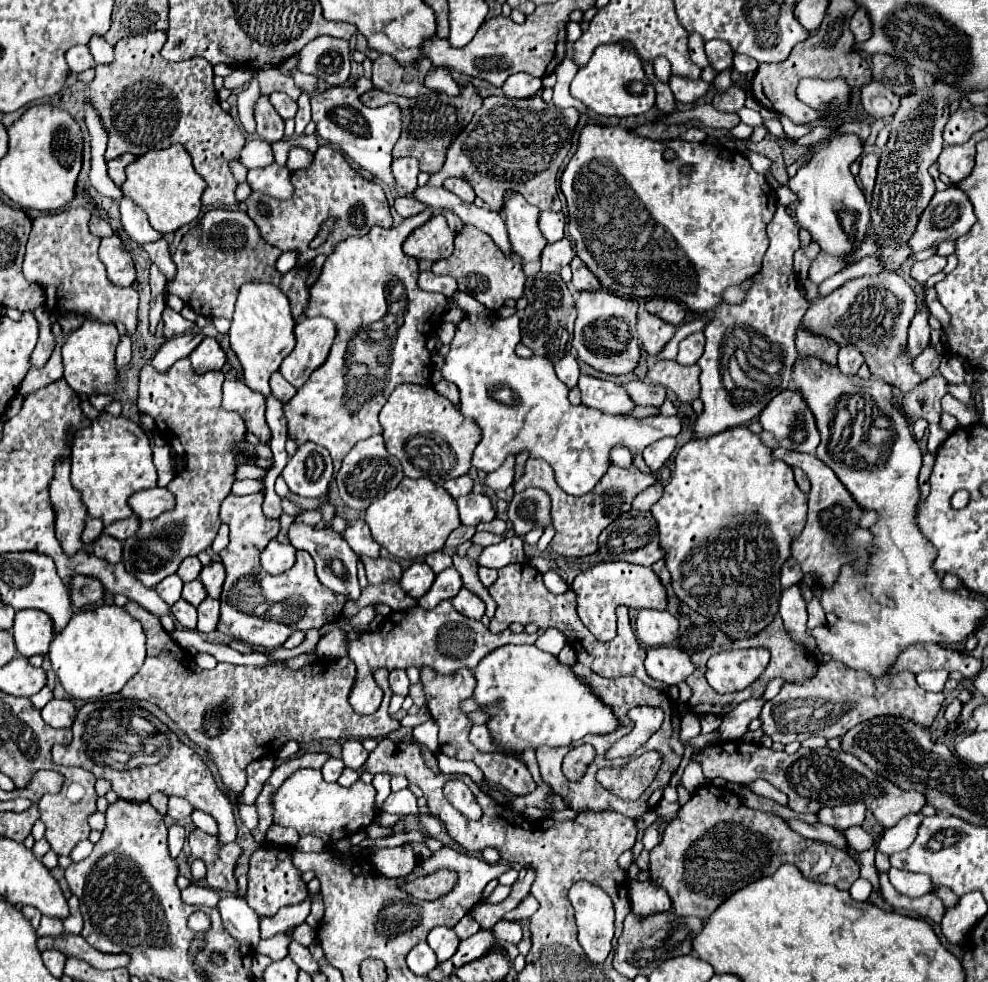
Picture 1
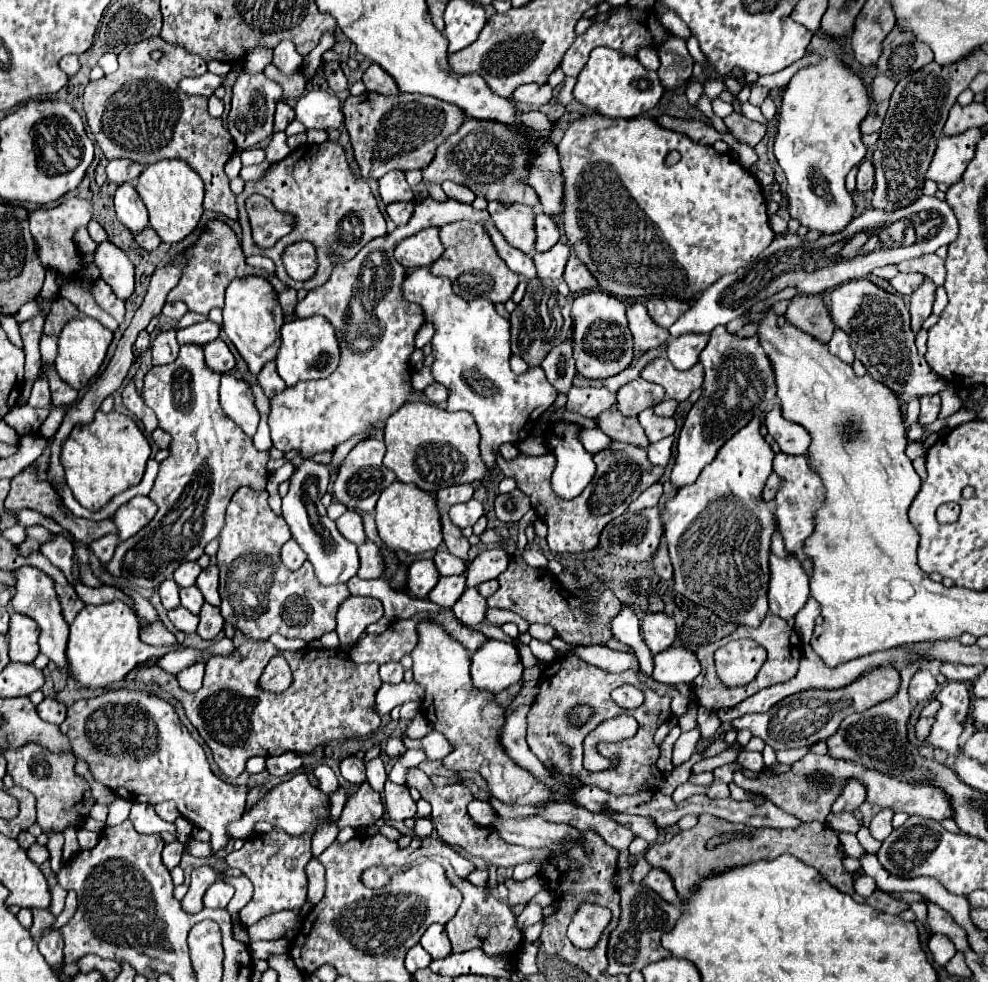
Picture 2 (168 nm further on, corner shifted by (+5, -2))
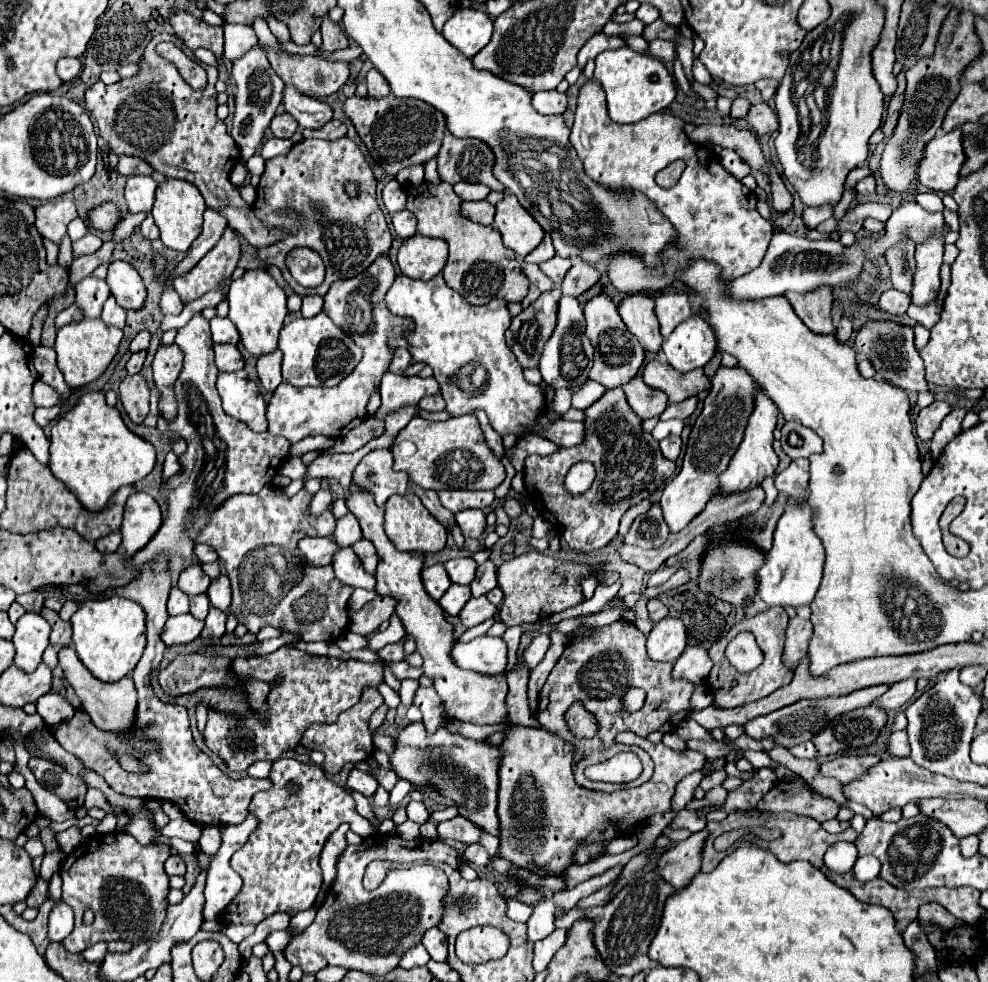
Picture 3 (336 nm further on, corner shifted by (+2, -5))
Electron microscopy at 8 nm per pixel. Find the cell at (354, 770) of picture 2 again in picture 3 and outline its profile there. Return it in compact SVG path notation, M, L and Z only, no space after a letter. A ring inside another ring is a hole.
M353 768L353 770L349 772L347 786L349 786L349 788L353 788L353 790L357 790L357 792L361 792L361 794L363 794L363 796L367 796L367 798L371 798L371 796L375 794L375 790L379 788L379 782L377 782L371 774L361 772L361 770Z

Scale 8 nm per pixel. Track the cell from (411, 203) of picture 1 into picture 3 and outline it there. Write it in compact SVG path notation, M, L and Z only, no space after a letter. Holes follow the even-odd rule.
M401 210L401 212L393 214L393 226L401 238L411 238L413 234L417 234L417 220L415 220L413 212L409 212L409 210Z

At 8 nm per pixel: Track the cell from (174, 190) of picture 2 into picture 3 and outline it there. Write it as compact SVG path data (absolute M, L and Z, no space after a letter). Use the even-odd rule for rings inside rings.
M163 180L157 186L155 192L155 204L153 204L153 218L155 224L161 230L161 242L177 252L187 252L191 242L199 236L201 226L203 226L203 212L205 212L205 200L201 196L201 192L189 184L187 180Z

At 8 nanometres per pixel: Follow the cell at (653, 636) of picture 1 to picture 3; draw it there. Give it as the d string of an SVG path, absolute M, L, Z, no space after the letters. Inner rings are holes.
M663 618L647 636L647 652L653 660L675 662L687 646L685 624L679 618Z

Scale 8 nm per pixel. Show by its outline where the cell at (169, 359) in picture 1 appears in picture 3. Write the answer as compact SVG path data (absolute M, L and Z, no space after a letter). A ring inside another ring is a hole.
M211 318L211 334L213 342L227 342L227 344L237 344L239 342L239 332L233 328L233 322L229 318Z

